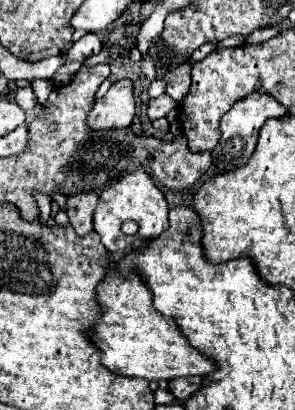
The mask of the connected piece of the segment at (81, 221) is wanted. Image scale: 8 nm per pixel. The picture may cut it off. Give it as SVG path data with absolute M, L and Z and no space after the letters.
M81 192L67 198L67 216L79 236L87 236L93 230L93 212L97 200L97 192Z

